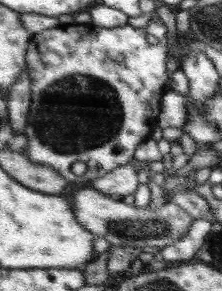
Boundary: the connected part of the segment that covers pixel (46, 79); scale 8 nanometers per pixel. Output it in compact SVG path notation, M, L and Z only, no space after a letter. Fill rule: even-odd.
M153 16L150 23L144 29L136 29L129 23L123 24L119 28L102 28L95 26L92 22L88 24L70 25L70 27L62 27L58 25L54 29L47 29L44 33L38 33L36 37L32 37L32 45L28 45L27 70L31 71L32 88L31 88L31 107L30 116L28 116L27 127L23 129L28 139L28 148L26 154L32 161L39 162L40 165L48 165L56 172L62 171L64 177L68 181L92 181L96 178L106 175L113 169L124 166L133 162L133 155L136 148L144 143L150 137L152 130L159 123L159 115L161 104L164 98L164 85L168 81L168 67L166 67L166 59L168 59L168 39L166 39L168 31L166 25L160 23L160 18ZM76 161L86 163L86 172L83 175L74 175L72 173L72 165Z

